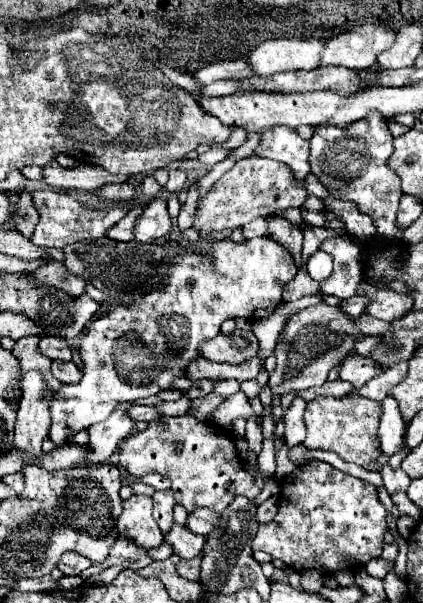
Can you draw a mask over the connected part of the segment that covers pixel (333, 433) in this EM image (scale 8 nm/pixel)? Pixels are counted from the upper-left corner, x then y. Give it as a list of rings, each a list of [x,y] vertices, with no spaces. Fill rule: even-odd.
[[[342,397],[342,399],[314,399],[306,405],[304,421],[306,421],[306,441],[304,445],[308,449],[322,449],[322,451],[334,451],[344,461],[362,465],[370,471],[376,471],[376,467],[370,467],[370,463],[382,453],[380,443],[376,437],[378,429],[378,415],[380,415],[380,403],[360,397]]]

